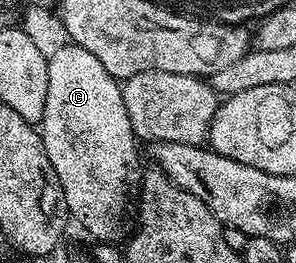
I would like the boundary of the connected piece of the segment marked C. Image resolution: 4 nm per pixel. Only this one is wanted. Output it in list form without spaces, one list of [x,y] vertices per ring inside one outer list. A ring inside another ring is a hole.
[[[73,42],[59,45],[49,53],[48,60],[48,99],[44,101],[44,118],[40,125],[42,133],[42,141],[44,142],[44,150],[48,154],[48,162],[52,162],[52,170],[56,170],[56,178],[60,178],[60,186],[64,190],[64,198],[66,199],[66,211],[71,217],[78,219],[78,224],[93,239],[98,242],[114,242],[119,238],[122,227],[126,224],[126,211],[132,208],[132,193],[135,191],[136,185],[140,180],[140,167],[138,168],[138,147],[140,141],[134,135],[132,130],[132,122],[128,122],[128,110],[124,110],[124,98],[122,97],[122,84],[112,74],[108,74],[108,70],[104,70],[104,65],[96,58],[94,54],[84,50],[78,44]]]

